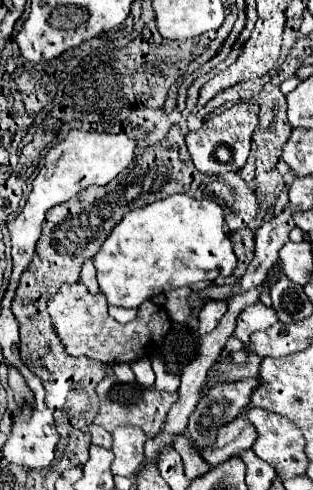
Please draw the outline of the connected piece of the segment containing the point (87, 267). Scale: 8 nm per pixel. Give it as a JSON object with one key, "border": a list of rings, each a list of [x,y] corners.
{"border":[[[87,260],[83,264],[81,274],[79,274],[79,282],[83,282],[91,294],[97,294],[99,292],[99,286],[97,286],[97,280],[95,280],[95,266],[93,266],[91,260]]]}

